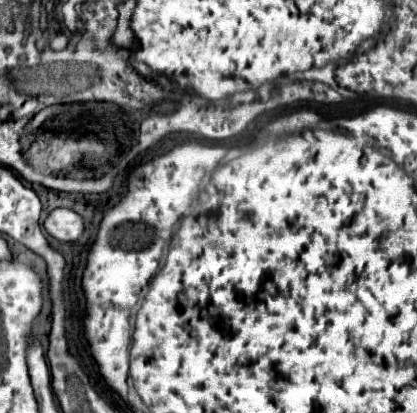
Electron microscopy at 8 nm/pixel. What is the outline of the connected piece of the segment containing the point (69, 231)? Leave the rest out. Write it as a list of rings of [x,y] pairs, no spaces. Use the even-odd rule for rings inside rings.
[[[60,207],[50,211],[50,215],[44,221],[44,229],[58,241],[76,241],[84,231],[84,223],[82,217],[72,209]]]

